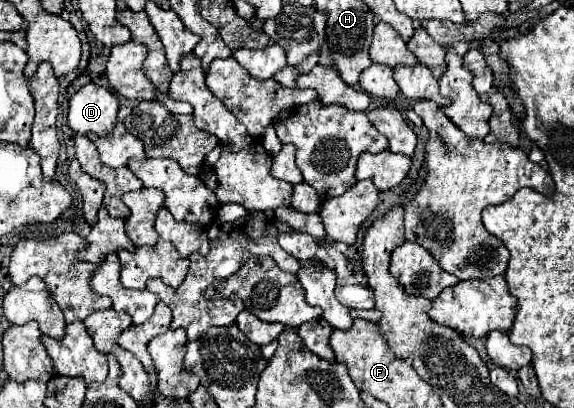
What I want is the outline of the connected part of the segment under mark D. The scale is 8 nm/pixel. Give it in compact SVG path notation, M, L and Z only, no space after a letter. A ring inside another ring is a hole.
M89 83L69 99L67 123L75 133L107 137L117 123L119 99L105 87Z

